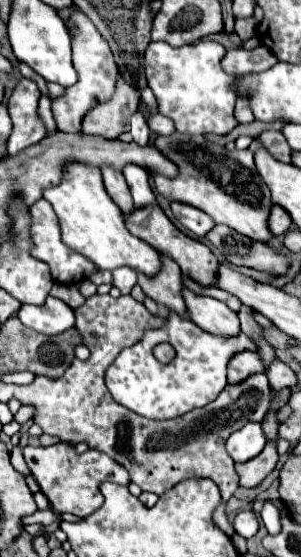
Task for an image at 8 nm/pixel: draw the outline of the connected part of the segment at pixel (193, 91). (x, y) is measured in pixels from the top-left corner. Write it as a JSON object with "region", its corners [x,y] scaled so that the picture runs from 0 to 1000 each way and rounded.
{"region":[[[664,72],[598,86],[571,86],[551,75],[498,75],[478,111],[485,147],[518,172],[525,201],[558,208],[591,237],[751,244],[791,226],[791,215],[777,212],[791,172],[771,158],[791,136],[764,136],[738,126],[731,108],[744,97],[751,86],[698,72]]]}

